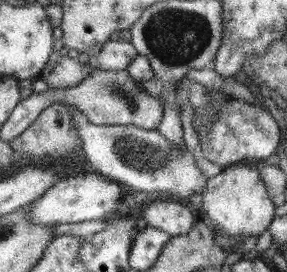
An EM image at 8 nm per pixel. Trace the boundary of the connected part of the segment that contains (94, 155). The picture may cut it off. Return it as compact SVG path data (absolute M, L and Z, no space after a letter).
M64 102L61 104L68 105L68 110L72 113L73 126L78 130L91 171L126 184L136 192L168 192L169 195L174 195L174 200L186 203L190 201L191 195L204 192L207 178L198 169L187 147L172 147L157 129L146 130L132 125L96 126L76 108Z

